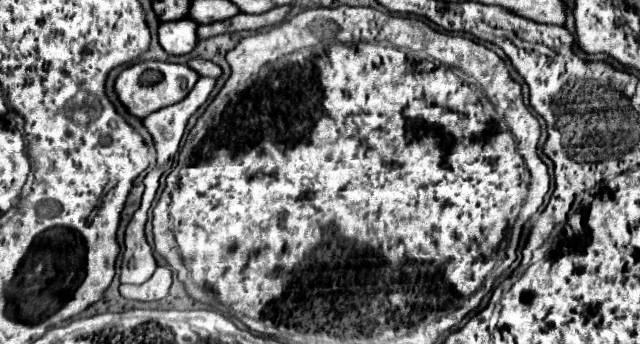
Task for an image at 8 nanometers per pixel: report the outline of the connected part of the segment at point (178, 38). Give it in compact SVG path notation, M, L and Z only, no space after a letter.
M192 18L162 22L158 28L158 38L168 54L188 54L198 44L198 22Z

